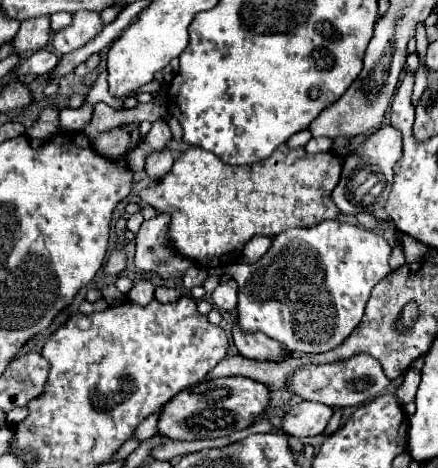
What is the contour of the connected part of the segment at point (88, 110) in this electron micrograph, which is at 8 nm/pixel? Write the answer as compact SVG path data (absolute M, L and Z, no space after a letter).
M84 105L78 109L64 108L60 111L59 122L66 131L79 132L91 119L93 106Z

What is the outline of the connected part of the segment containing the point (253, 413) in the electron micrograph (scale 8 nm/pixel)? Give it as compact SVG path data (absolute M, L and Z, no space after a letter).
M223 377L211 379L195 385L189 393L181 391L175 395L161 411L159 417L159 433L169 439L215 439L231 435L239 429L247 429L255 421L261 419L269 405L269 387L249 379L249 377Z

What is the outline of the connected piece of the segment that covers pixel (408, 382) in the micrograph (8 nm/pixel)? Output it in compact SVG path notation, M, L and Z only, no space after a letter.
M409 369L409 371L405 373L403 383L401 383L401 385L397 387L397 391L395 391L395 397L399 399L399 403L401 403L401 405L407 405L409 401L413 401L413 399L415 399L415 393L417 393L419 381L421 381L421 375L419 375L417 371Z

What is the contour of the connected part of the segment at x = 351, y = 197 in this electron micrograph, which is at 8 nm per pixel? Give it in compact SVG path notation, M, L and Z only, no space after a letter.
M387 125L375 131L375 135L369 135L367 141L359 145L343 165L341 181L333 191L335 205L347 215L357 215L361 211L375 213L377 209L383 209L391 193L393 167L397 165L399 157L403 157L403 149L401 149L401 133L397 129Z

